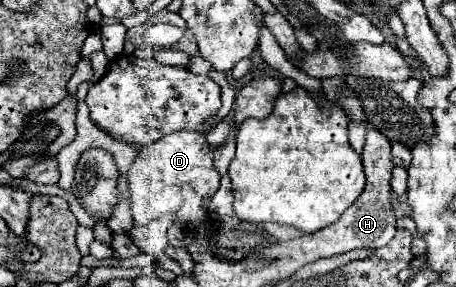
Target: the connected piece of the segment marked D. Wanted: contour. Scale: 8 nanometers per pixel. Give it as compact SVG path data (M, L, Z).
M179 131L165 135L133 161L129 169L131 183L131 213L135 227L147 225L163 213L175 213L181 225L189 225L195 217L205 217L207 211L201 207L205 195L213 195L219 189L221 175L213 167L213 155L205 135Z

